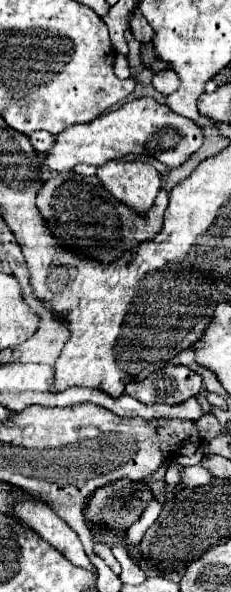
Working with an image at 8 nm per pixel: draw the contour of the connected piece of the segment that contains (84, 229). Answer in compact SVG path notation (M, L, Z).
M66 172L46 180L36 204L40 214L48 222L52 234L60 238L64 246L108 262L120 258L134 244L150 240L150 236L154 236L154 232L160 230L162 214L168 204L168 194L160 190L148 212L136 212L124 202L116 200L106 188L102 188L102 182L96 174L80 176L76 172Z

